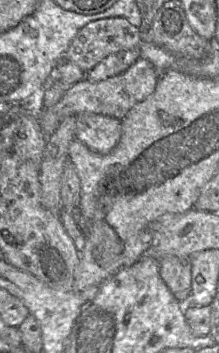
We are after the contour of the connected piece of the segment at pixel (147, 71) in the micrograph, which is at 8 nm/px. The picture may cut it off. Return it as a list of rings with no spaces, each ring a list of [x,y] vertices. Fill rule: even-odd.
[[[143,58],[137,59],[127,70],[119,75],[99,82],[92,82],[86,77],[69,86],[62,98],[53,106],[43,108],[39,115],[39,124],[48,137],[54,133],[63,119],[79,113],[95,113],[121,120],[139,102],[150,96],[160,78],[159,71]]]

